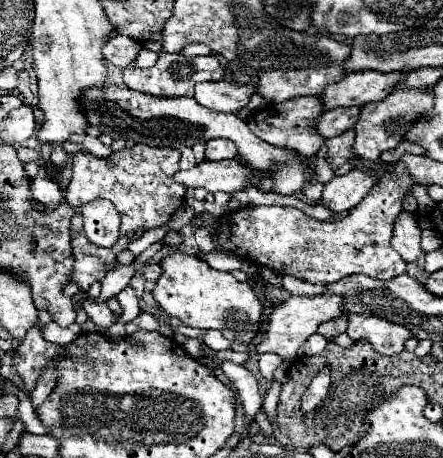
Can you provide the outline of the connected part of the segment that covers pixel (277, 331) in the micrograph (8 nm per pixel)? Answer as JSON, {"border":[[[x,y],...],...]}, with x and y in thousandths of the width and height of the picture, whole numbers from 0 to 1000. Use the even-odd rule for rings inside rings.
{"border":[[[725,644],[725,648],[657,648],[639,662],[630,662],[625,670],[616,670],[616,679],[607,683],[603,697],[603,714],[598,723],[589,723],[589,745],[576,758],[571,775],[589,775],[589,771],[625,771],[643,784],[657,784],[670,775],[670,762],[688,749],[688,740],[707,727],[716,727],[716,710],[729,701],[743,701],[761,688],[779,683],[779,670],[770,666],[770,648],[752,648],[752,644]]]}

